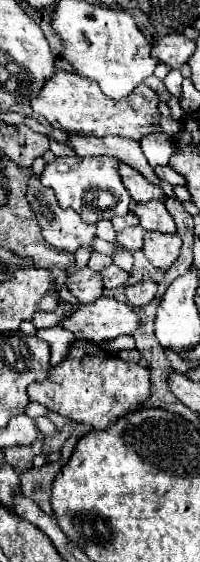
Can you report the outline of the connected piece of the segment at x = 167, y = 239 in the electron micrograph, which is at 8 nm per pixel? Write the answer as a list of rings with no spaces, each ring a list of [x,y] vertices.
[[[159,231],[145,233],[143,253],[151,261],[151,265],[157,269],[163,269],[163,271],[169,269],[173,261],[179,257],[179,249],[181,249],[179,235],[169,235]]]

